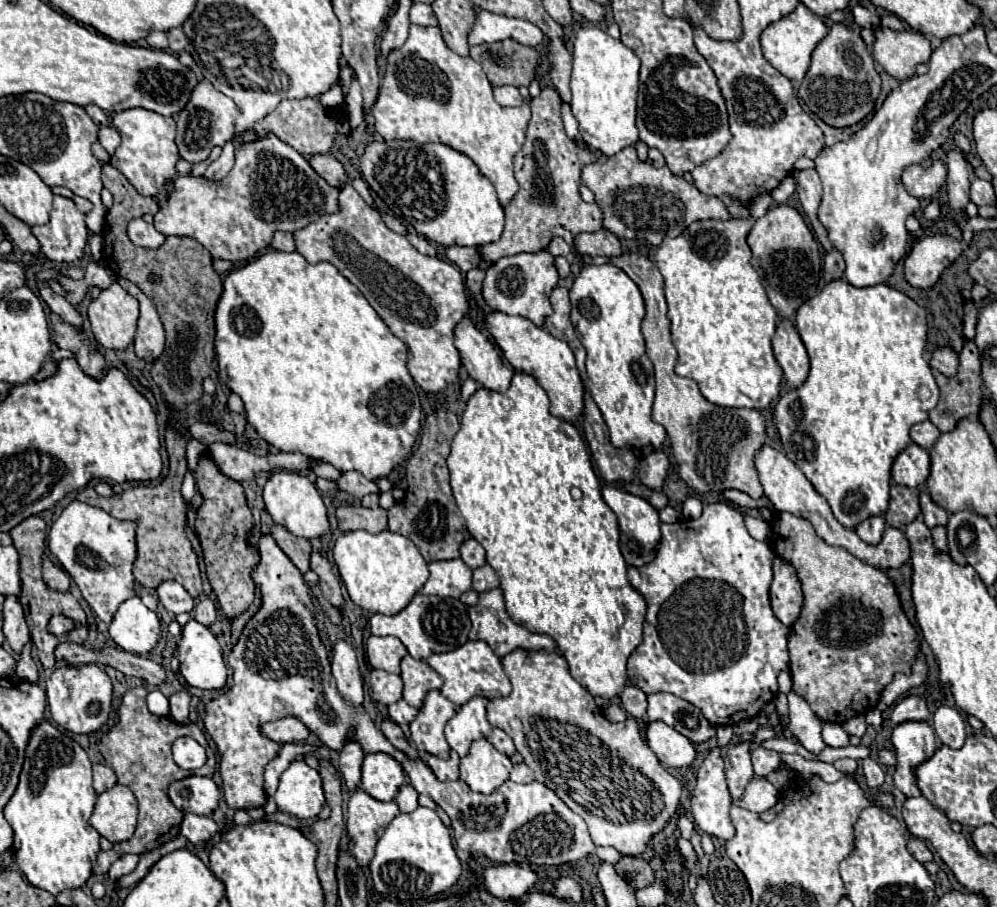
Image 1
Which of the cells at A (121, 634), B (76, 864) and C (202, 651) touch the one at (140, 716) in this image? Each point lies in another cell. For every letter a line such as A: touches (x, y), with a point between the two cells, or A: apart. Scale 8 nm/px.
A: apart
B: touches (94, 862)
C: apart

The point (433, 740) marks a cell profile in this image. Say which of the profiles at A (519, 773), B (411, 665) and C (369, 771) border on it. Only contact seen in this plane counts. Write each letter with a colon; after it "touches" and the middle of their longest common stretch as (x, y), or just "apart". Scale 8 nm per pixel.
A: apart
B: touches (426, 694)
C: apart

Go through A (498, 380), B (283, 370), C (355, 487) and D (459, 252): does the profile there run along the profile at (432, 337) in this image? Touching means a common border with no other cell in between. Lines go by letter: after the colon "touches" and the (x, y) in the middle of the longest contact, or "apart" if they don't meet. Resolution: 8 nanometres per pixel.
A: touches (455, 345)
B: touches (370, 305)
C: apart
D: touches (452, 263)

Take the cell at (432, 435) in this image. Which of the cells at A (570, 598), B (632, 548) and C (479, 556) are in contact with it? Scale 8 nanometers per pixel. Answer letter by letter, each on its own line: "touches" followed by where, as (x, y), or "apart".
A: touches (450, 450)
B: apart
C: touches (461, 545)

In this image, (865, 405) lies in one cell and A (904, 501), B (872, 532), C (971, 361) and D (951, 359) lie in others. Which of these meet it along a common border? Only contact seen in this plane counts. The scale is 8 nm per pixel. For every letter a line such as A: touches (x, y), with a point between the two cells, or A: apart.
A: touches (888, 500)
B: touches (866, 518)
C: touches (938, 393)
D: touches (929, 363)

